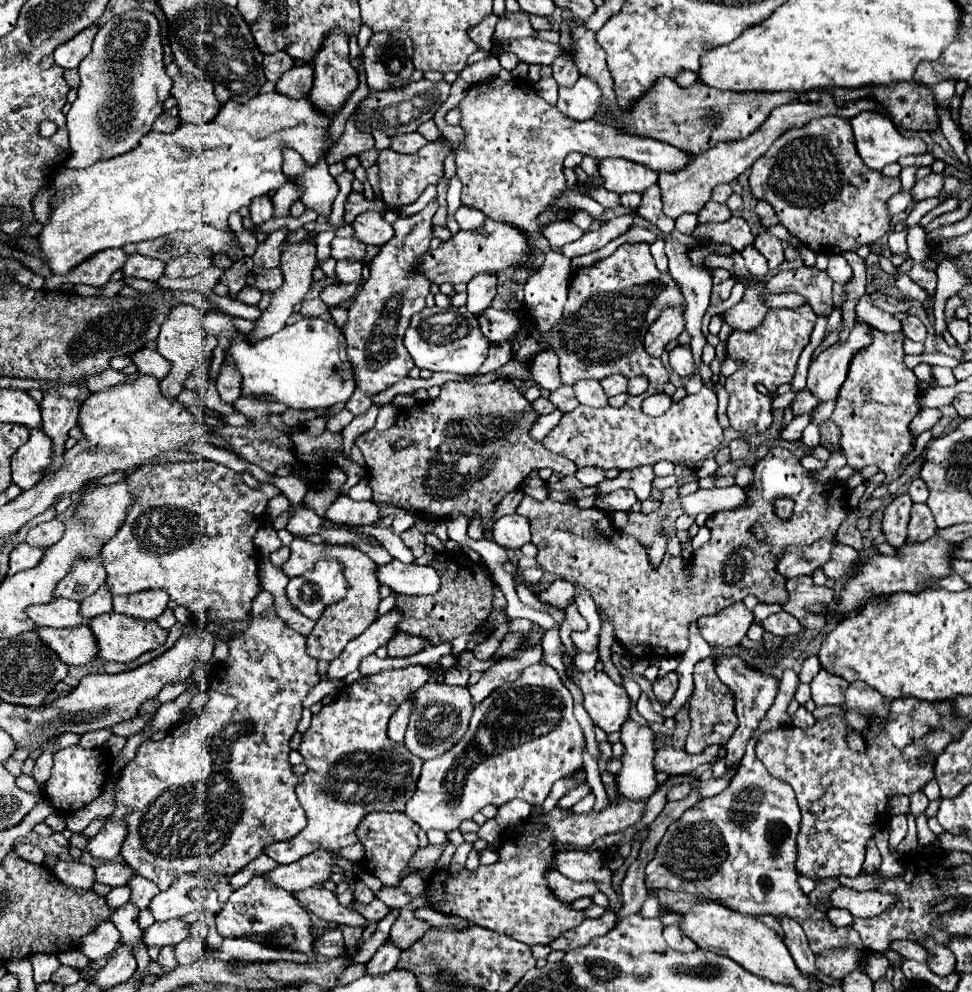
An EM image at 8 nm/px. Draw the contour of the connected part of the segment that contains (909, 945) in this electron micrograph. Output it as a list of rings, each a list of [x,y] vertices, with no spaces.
[[[894,941],[892,951],[898,951],[906,959],[914,959],[914,961],[920,961],[920,963],[928,961],[928,951],[916,941]]]

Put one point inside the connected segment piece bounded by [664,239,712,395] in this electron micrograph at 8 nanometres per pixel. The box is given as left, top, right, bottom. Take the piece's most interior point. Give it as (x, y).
(696, 283)

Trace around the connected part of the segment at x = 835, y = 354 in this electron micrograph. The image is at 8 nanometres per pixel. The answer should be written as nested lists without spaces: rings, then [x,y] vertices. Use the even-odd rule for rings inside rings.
[[[858,321],[844,345],[830,345],[818,355],[816,361],[810,363],[806,389],[812,391],[812,395],[816,395],[820,403],[836,401],[838,391],[846,379],[852,355],[866,345],[870,345],[868,325],[864,321]]]

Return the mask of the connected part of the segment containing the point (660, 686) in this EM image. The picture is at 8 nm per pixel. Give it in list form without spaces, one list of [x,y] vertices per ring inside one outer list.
[[[674,671],[664,675],[664,677],[658,677],[652,683],[652,691],[660,703],[668,703],[674,697],[676,689],[678,689],[678,675]]]

